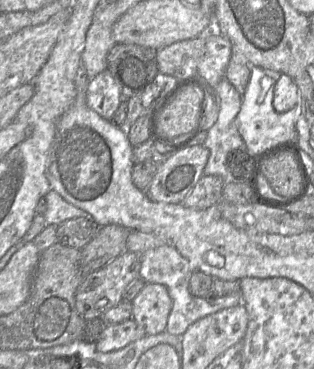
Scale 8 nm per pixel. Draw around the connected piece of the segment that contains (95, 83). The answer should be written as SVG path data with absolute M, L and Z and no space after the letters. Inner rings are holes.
M108 70L89 80L86 104L102 118L111 120L121 101L121 90Z

